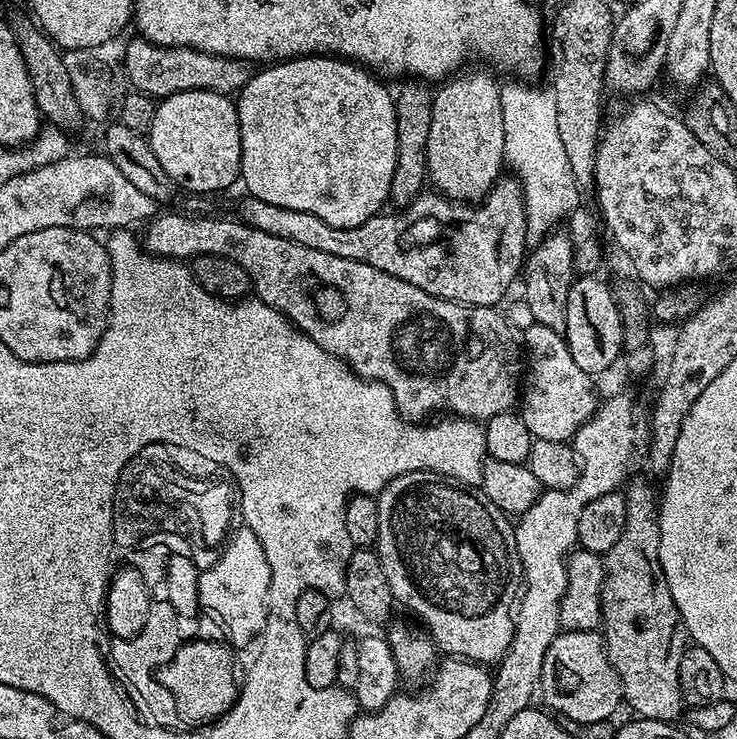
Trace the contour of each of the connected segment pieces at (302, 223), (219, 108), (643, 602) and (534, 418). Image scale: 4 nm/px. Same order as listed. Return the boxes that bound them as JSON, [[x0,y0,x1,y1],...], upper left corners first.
[[238,174,530,308],[146,90,242,192],[600,480,686,722],[518,323,598,441]]

